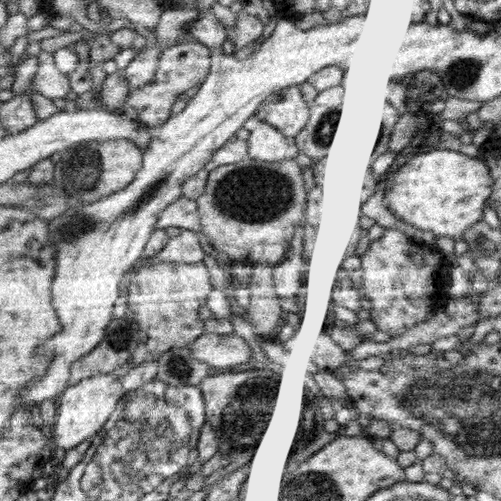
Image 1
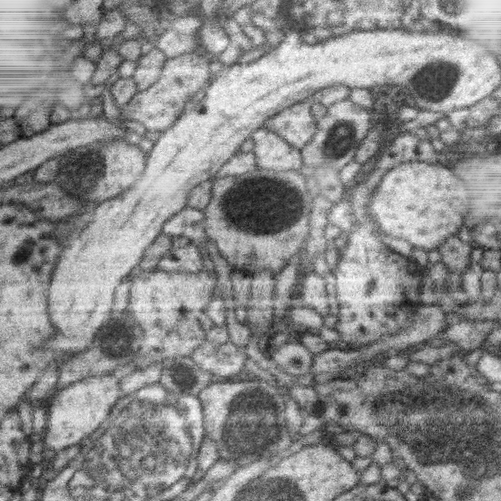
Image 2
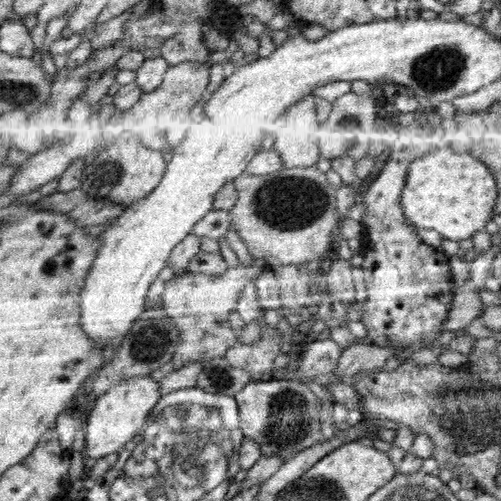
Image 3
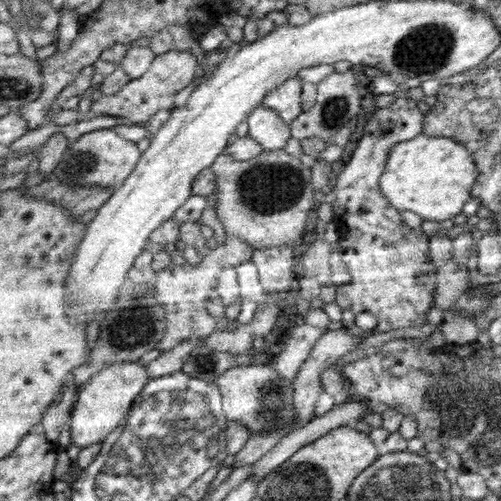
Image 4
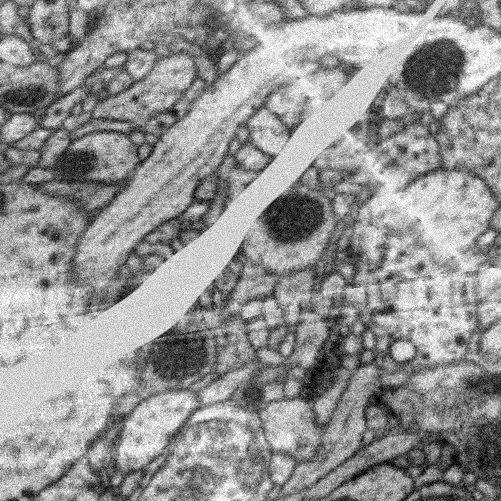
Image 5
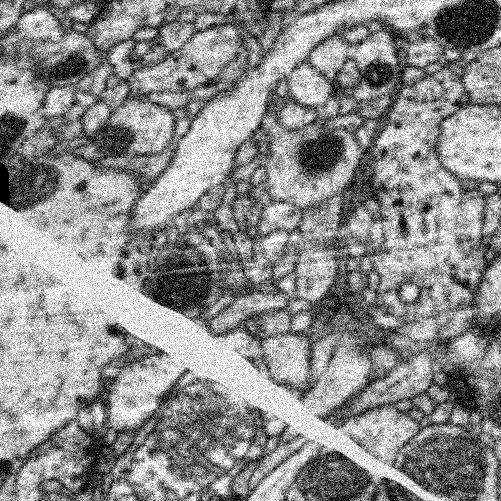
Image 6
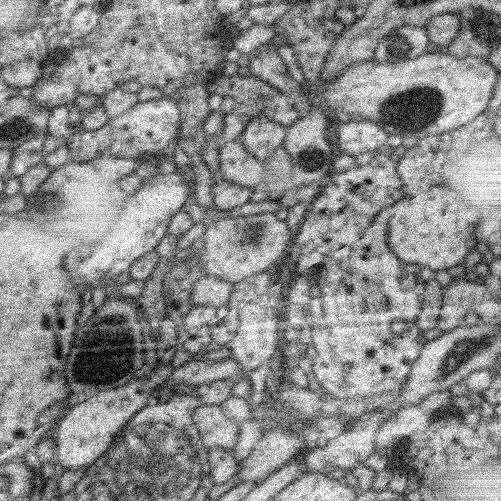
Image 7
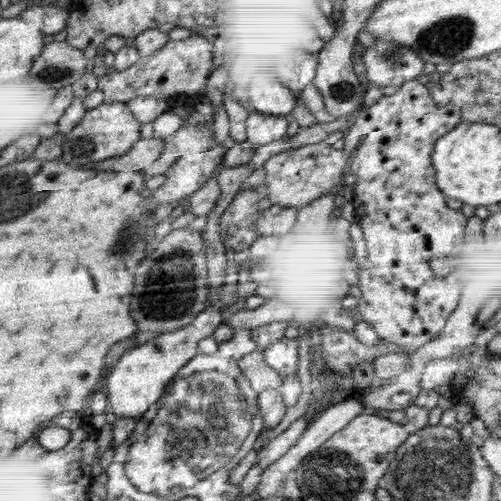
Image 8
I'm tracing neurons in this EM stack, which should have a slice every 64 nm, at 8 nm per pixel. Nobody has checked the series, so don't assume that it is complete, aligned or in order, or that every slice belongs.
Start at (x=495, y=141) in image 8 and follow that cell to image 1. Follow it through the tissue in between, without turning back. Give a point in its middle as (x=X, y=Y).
(x=444, y=192)

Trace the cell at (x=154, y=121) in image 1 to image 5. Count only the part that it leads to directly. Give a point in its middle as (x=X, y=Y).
(x=170, y=77)

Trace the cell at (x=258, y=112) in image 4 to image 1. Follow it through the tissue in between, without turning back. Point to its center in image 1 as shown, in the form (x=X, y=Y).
(x=265, y=143)

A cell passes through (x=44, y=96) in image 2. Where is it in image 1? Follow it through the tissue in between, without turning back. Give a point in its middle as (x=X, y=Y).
(x=20, y=113)

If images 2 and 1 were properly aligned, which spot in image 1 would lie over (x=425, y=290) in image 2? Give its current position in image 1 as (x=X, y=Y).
(x=460, y=281)

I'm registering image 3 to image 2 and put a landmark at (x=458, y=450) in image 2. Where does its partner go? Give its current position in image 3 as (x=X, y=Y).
(x=495, y=437)

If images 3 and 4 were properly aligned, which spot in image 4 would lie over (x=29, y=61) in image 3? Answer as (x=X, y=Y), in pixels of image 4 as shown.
(x=13, y=54)

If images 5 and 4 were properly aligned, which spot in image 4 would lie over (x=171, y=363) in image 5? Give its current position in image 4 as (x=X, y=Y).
(x=124, y=330)

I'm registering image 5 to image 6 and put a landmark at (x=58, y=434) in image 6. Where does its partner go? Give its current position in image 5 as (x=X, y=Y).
(x=68, y=471)

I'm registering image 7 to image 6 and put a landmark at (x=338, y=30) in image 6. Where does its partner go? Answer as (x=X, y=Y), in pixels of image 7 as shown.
(x=272, y=117)

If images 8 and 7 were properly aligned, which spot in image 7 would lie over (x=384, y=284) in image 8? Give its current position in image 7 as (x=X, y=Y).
(x=339, y=344)

